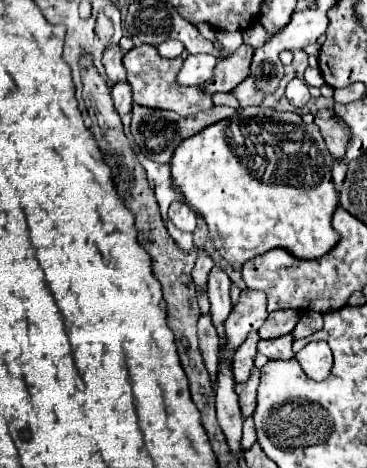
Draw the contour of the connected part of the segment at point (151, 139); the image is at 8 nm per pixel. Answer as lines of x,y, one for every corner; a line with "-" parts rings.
134,104
132,108
132,136
140,148
140,152
144,156
148,156
150,160
158,162
158,164
168,164
174,150
180,146
182,140
198,134
200,130
204,130
206,126
212,126
228,116
232,116
236,110
234,108
228,108
228,106
212,106
210,110
206,112
198,112
196,116
178,116
176,112
168,112
168,110
154,110
154,108
144,108
144,106
138,106

